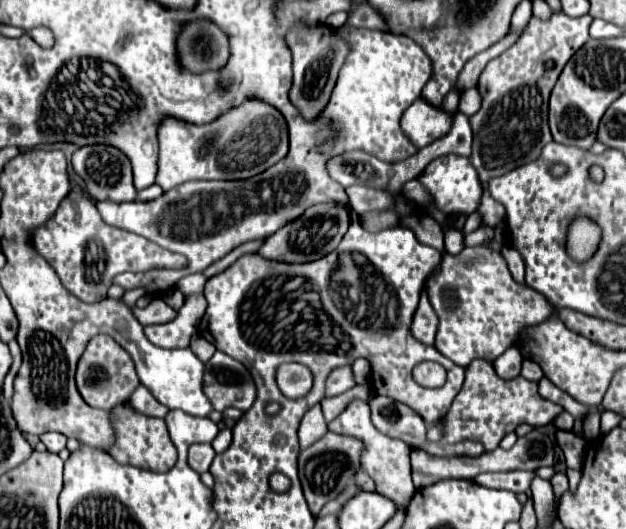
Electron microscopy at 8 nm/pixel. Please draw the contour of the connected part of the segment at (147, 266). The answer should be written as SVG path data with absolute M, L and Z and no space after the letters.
M70 180L72 188L68 192L68 196L62 200L58 212L50 218L48 224L44 224L42 228L34 230L32 234L32 242L34 242L34 248L48 260L48 264L56 270L56 274L60 276L62 284L76 296L80 298L82 302L92 302L92 300L102 300L106 298L106 292L108 288L112 286L112 278L120 272L148 272L148 270L154 270L154 268L184 268L186 266L186 258L180 256L180 254L172 254L160 246L156 246L154 242L148 242L146 238L138 236L138 234L132 234L132 232L126 232L126 230L120 230L120 228L112 228L108 226L98 210L96 210L96 204L92 198L88 198L84 194L84 190L74 182Z

